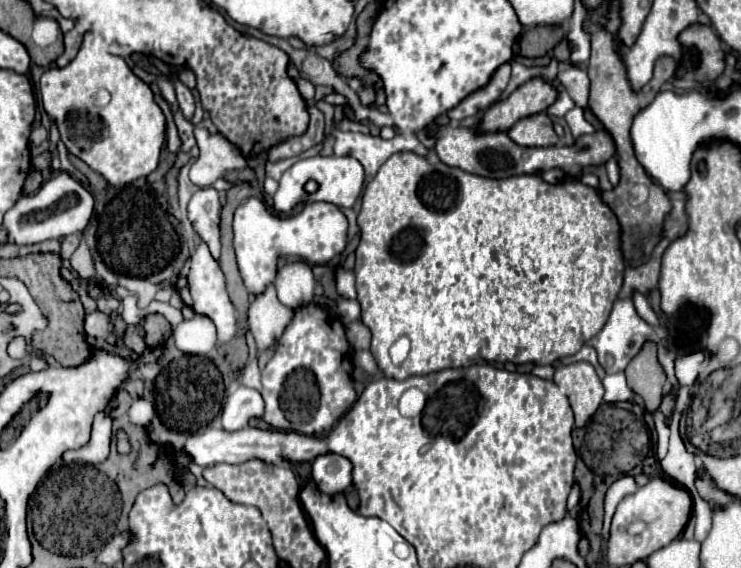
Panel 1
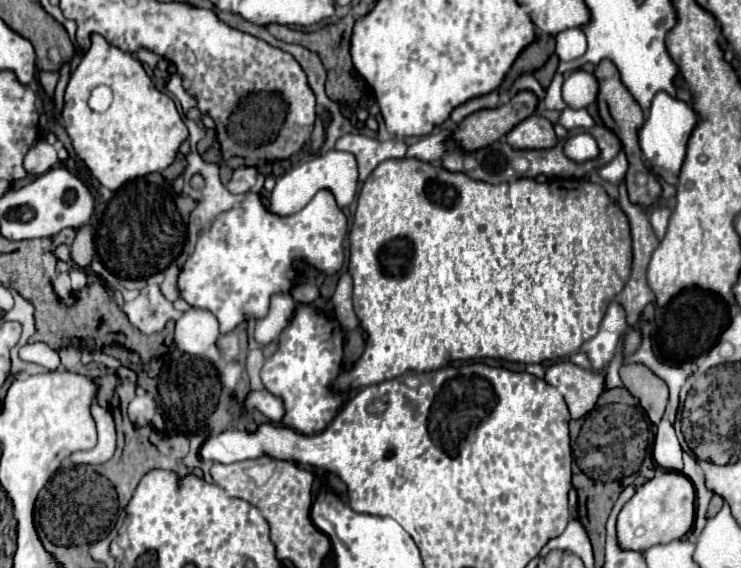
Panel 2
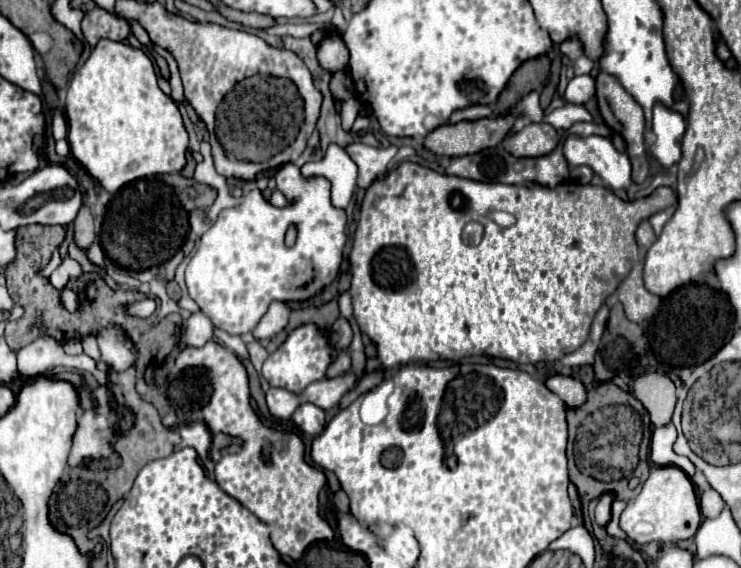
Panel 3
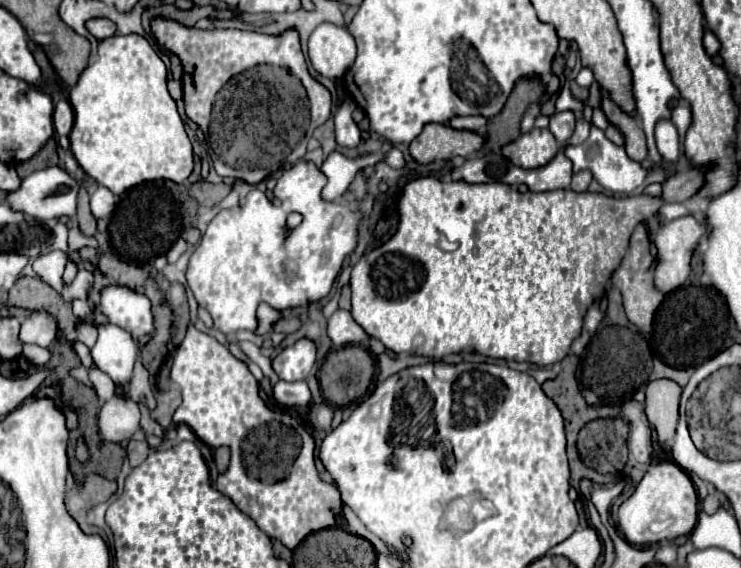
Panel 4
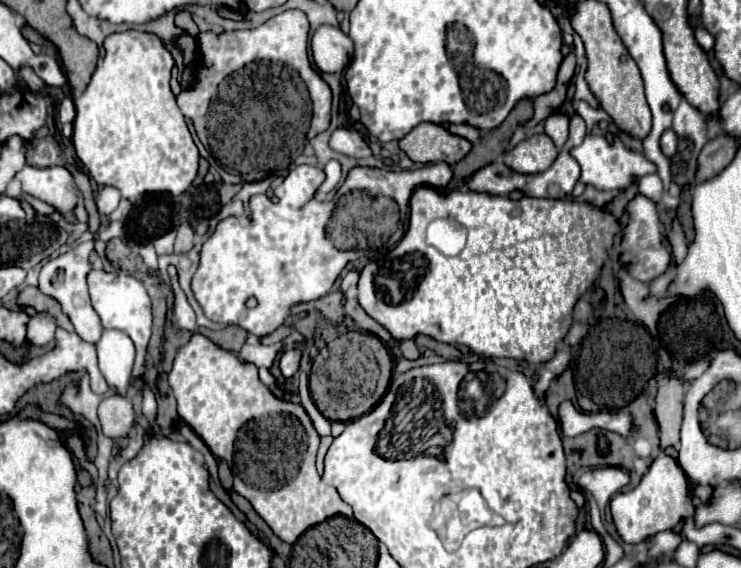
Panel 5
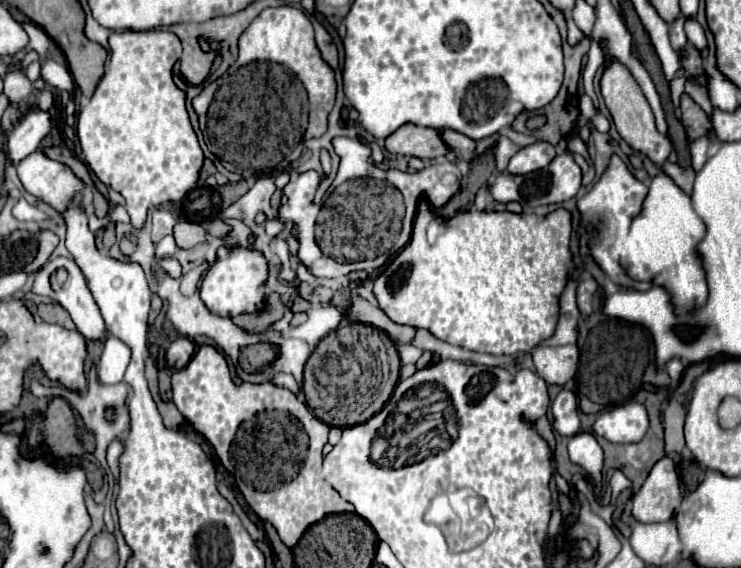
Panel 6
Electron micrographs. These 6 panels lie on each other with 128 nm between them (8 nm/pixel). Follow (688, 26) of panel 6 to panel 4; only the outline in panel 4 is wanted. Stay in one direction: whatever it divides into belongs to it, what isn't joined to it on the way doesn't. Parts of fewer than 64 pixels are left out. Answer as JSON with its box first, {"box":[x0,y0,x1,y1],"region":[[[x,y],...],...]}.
{"box":[704,30,720,56],"region":[[[706,30],[706,34],[704,34],[704,48],[710,56],[716,56],[720,52],[720,42],[718,42],[716,34],[710,30]]]}

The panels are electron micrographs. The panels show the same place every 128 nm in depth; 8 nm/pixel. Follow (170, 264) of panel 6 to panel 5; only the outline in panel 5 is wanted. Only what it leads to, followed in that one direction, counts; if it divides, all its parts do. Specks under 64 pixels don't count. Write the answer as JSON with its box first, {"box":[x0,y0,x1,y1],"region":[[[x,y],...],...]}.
{"box":[168,266,352,544],"region":[[[170,266],[168,274],[176,294],[176,322],[180,328],[192,332],[188,344],[182,346],[174,358],[168,382],[178,402],[178,416],[206,442],[212,452],[218,452],[218,458],[224,458],[230,464],[234,474],[232,492],[246,498],[272,532],[288,544],[294,544],[310,526],[316,526],[336,514],[352,518],[352,508],[332,486],[324,484],[316,472],[314,462],[320,436],[306,410],[300,404],[284,402],[272,396],[268,386],[258,380],[254,364],[198,334],[194,330],[196,316],[180,290],[176,268]]]}

